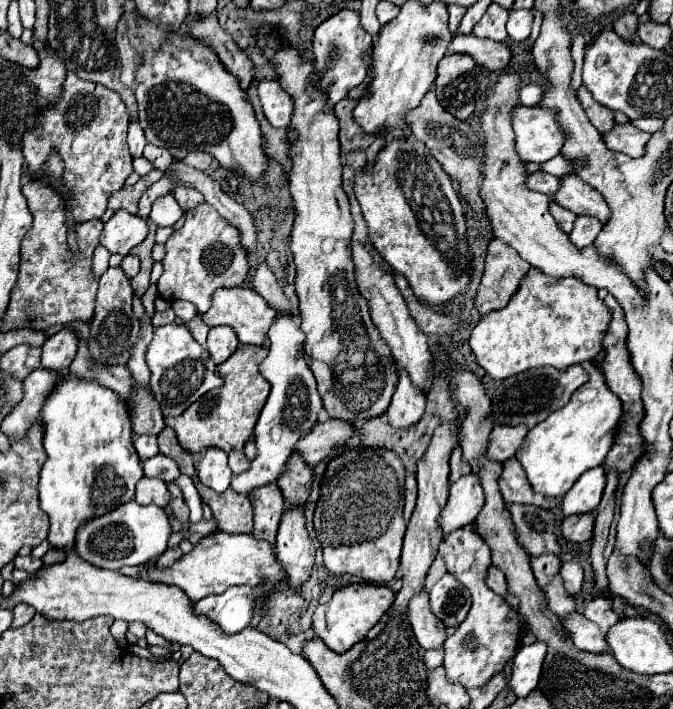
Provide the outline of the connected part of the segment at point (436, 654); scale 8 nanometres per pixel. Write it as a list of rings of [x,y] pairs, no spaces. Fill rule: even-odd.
[[[439,648],[439,650],[427,650],[425,656],[423,656],[423,662],[425,662],[425,666],[429,670],[435,668],[435,666],[441,666],[443,664],[443,648]]]

